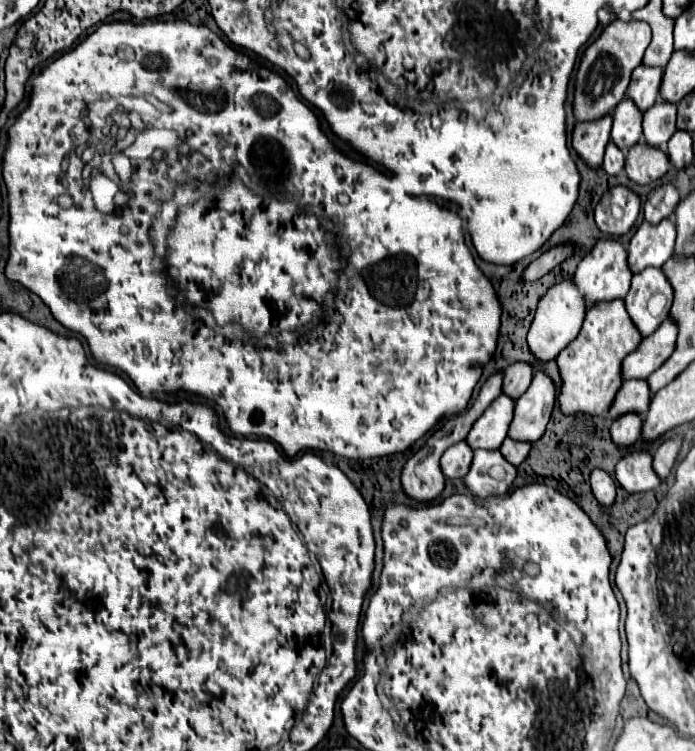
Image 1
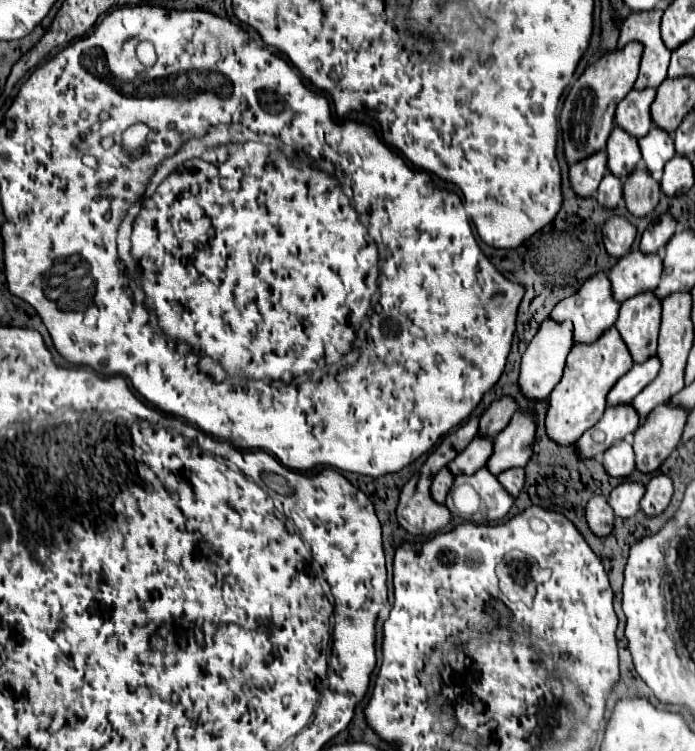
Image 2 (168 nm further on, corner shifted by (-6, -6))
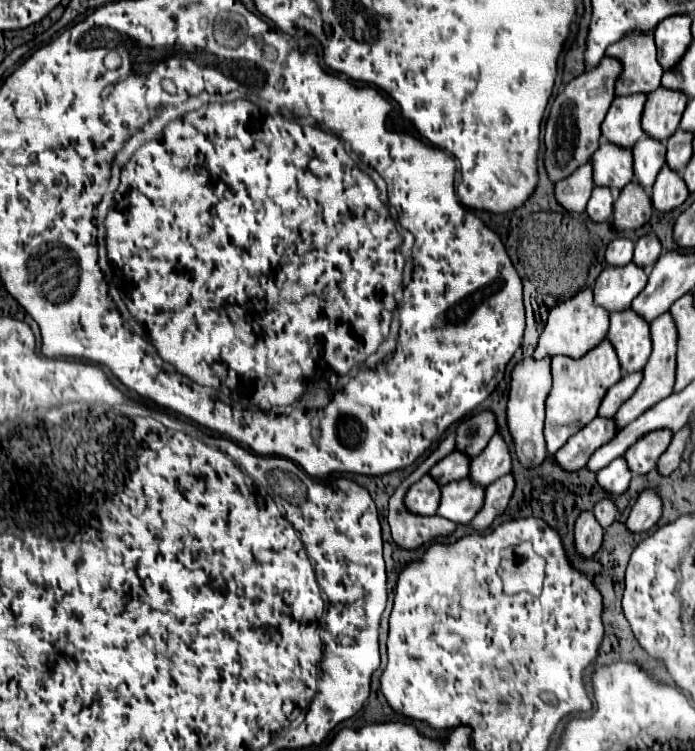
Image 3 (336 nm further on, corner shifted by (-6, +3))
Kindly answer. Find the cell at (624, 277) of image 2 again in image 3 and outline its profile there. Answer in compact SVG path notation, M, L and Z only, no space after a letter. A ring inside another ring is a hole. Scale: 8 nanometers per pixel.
M630 262L626 266L606 266L594 284L594 302L608 312L628 308L648 284L648 270Z

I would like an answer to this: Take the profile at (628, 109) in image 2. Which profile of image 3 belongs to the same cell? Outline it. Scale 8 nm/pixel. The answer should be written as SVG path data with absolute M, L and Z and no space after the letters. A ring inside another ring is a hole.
M646 94L616 96L606 114L606 120L602 122L602 136L618 146L634 146L644 136L640 126L644 102Z

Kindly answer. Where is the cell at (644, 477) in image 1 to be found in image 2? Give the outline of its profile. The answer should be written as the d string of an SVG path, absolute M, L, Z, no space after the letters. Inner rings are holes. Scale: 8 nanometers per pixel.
M626 481L622 485L618 485L610 497L608 497L608 503L614 511L616 517L620 519L626 519L626 517L632 517L638 513L640 509L640 499L644 497L644 485L640 483L632 483L632 481Z

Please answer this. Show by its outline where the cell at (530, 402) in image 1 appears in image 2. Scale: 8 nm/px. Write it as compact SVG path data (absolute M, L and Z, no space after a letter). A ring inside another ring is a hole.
M518 411L506 429L502 429L494 437L494 453L486 461L486 469L498 477L506 469L524 467L532 455L532 443L534 443L534 429L536 421L534 415L528 411Z

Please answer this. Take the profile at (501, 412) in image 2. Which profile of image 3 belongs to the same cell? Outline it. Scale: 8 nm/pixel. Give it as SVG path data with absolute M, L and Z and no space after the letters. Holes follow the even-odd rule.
M482 410L470 418L464 418L458 428L456 428L456 440L458 440L458 450L466 452L468 456L478 456L490 438L496 434L498 424L496 416L492 410Z

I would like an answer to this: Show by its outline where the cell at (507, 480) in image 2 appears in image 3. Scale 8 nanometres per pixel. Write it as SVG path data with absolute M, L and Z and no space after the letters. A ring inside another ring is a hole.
M504 474L502 478L498 478L496 482L492 482L486 488L486 504L484 504L482 512L476 516L476 520L470 522L470 526L476 532L488 528L492 524L492 520L506 510L508 500L512 498L514 488L516 488L516 482L514 482L514 476L512 474Z

